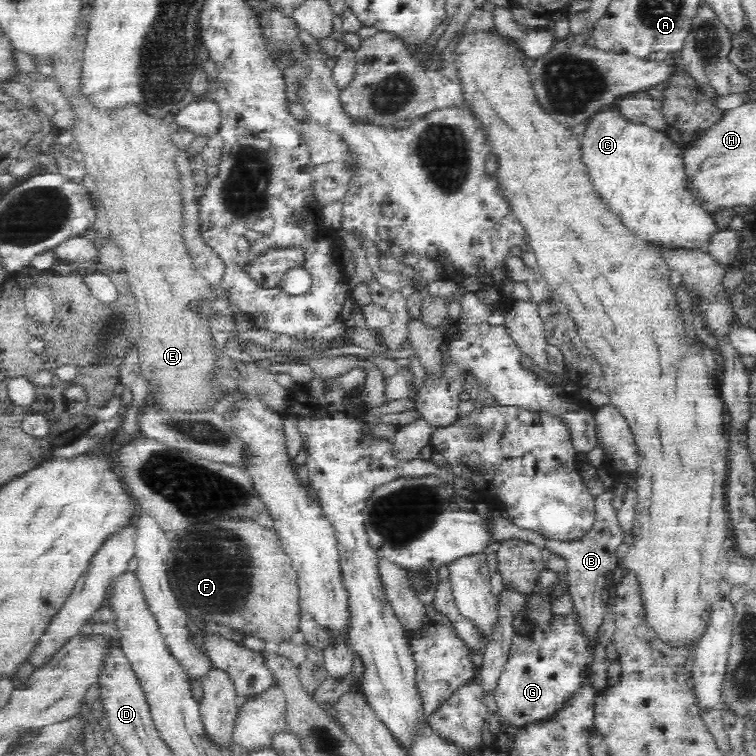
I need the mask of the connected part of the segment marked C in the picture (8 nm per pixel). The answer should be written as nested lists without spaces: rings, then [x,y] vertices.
[[[609,107],[600,110],[587,120],[581,140],[581,159],[586,165],[590,182],[602,202],[624,222],[626,228],[634,232],[634,236],[646,244],[660,246],[668,250],[706,250],[713,236],[718,232],[712,220],[712,214],[706,212],[696,200],[692,190],[688,188],[686,170],[681,144],[668,138],[667,132],[650,128],[645,124],[634,124],[624,121],[618,109]]]

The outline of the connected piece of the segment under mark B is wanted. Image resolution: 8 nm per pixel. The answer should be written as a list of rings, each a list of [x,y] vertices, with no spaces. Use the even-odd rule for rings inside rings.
[[[604,491],[595,499],[595,522],[593,528],[586,532],[582,538],[574,541],[556,541],[544,538],[536,531],[524,531],[516,527],[510,520],[506,520],[502,514],[484,513],[491,524],[490,538],[492,542],[500,543],[502,540],[518,538],[522,541],[537,545],[540,549],[548,548],[553,555],[564,558],[567,563],[566,583],[568,592],[573,600],[574,610],[580,612],[580,622],[583,622],[584,633],[594,636],[599,632],[605,616],[605,607],[602,600],[602,591],[609,587],[612,572],[621,564],[616,555],[616,550],[628,539],[622,531],[617,520],[617,511],[612,507],[612,500],[616,497],[614,492]]]

